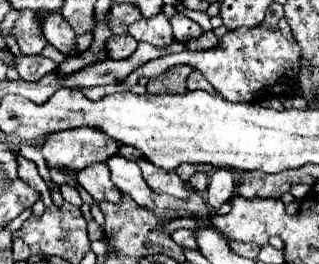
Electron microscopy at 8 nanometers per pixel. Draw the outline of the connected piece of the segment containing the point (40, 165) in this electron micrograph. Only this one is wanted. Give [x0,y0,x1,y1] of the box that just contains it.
[20,145,50,181]

